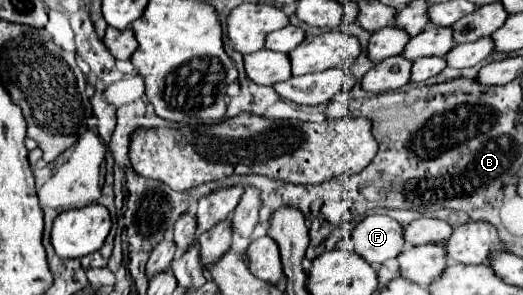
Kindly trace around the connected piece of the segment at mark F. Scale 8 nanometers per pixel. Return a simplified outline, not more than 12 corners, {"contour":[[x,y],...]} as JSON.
{"contour":[[369,215],[353,229],[355,251],[371,265],[403,249],[403,225]]}

